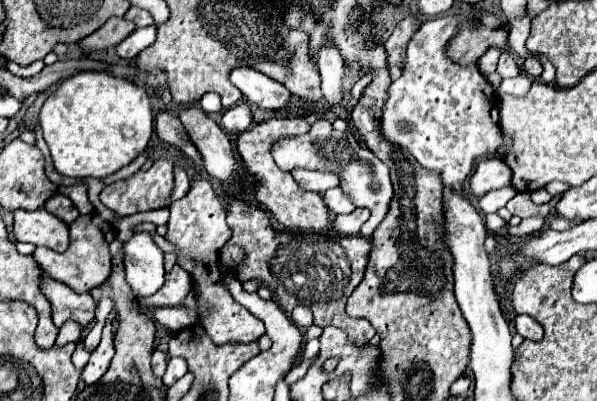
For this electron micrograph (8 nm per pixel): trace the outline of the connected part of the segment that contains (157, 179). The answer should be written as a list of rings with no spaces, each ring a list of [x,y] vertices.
[[[156,159],[154,165],[148,171],[138,171],[128,179],[116,181],[112,185],[106,185],[100,193],[100,201],[102,205],[106,205],[108,209],[112,209],[118,215],[134,215],[140,211],[150,211],[150,209],[162,209],[170,203],[170,191],[174,187],[174,177],[172,177],[172,161],[168,159]]]

